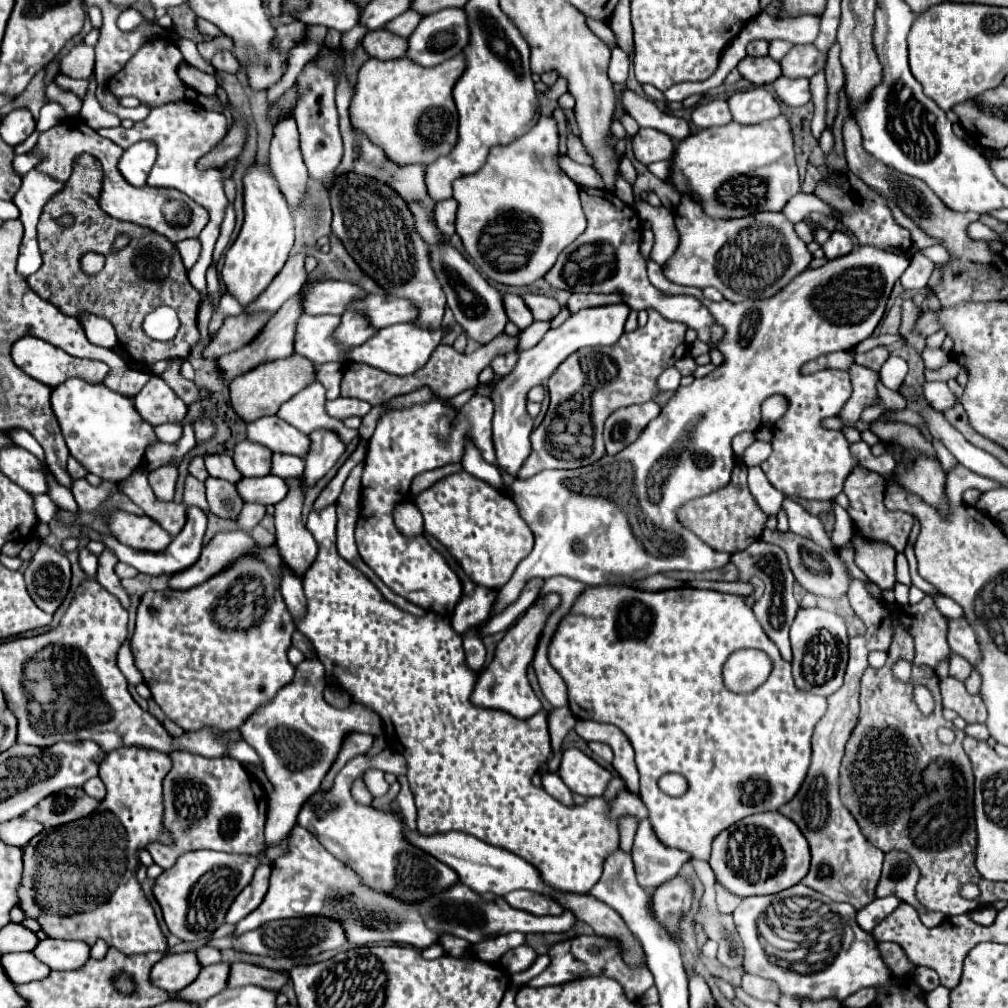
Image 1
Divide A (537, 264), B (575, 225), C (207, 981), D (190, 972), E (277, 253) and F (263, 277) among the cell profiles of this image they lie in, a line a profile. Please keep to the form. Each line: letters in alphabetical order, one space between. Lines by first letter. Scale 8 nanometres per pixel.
A B
C
D
E F

